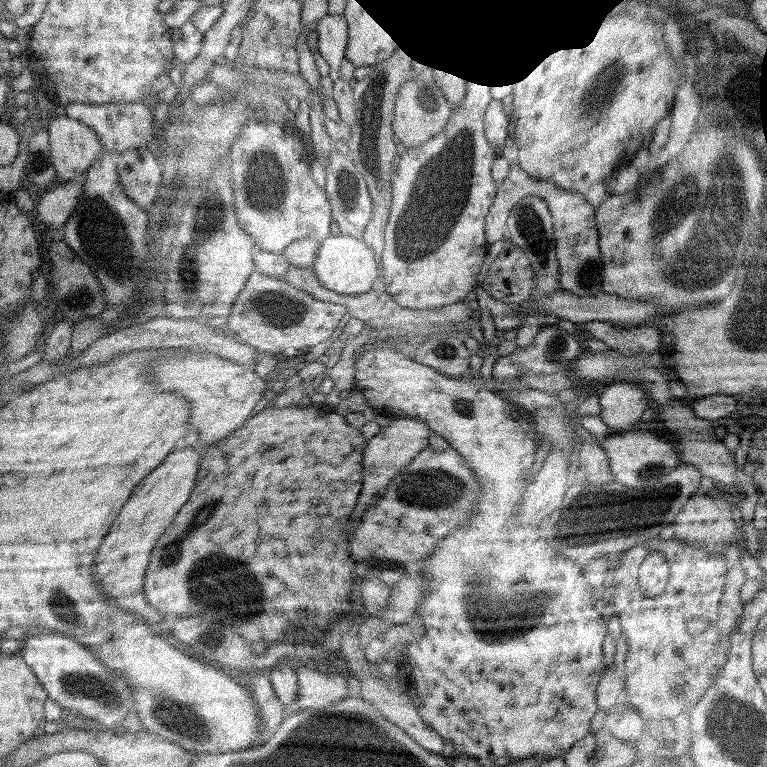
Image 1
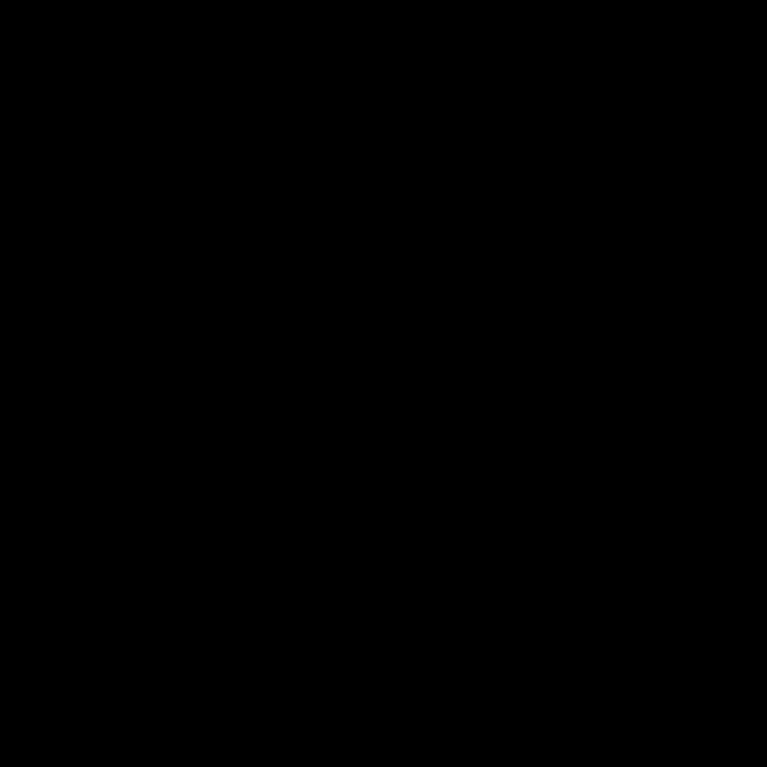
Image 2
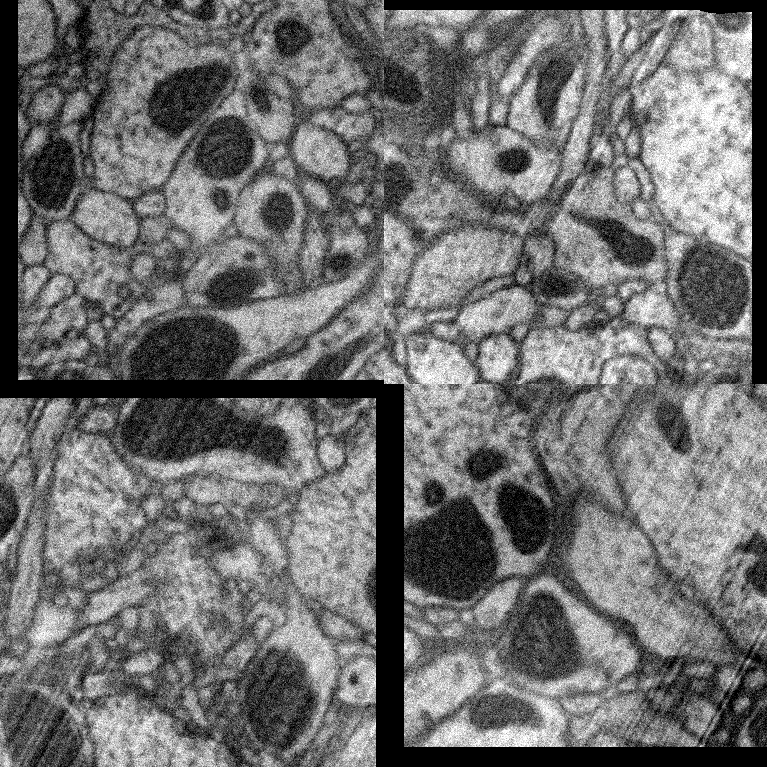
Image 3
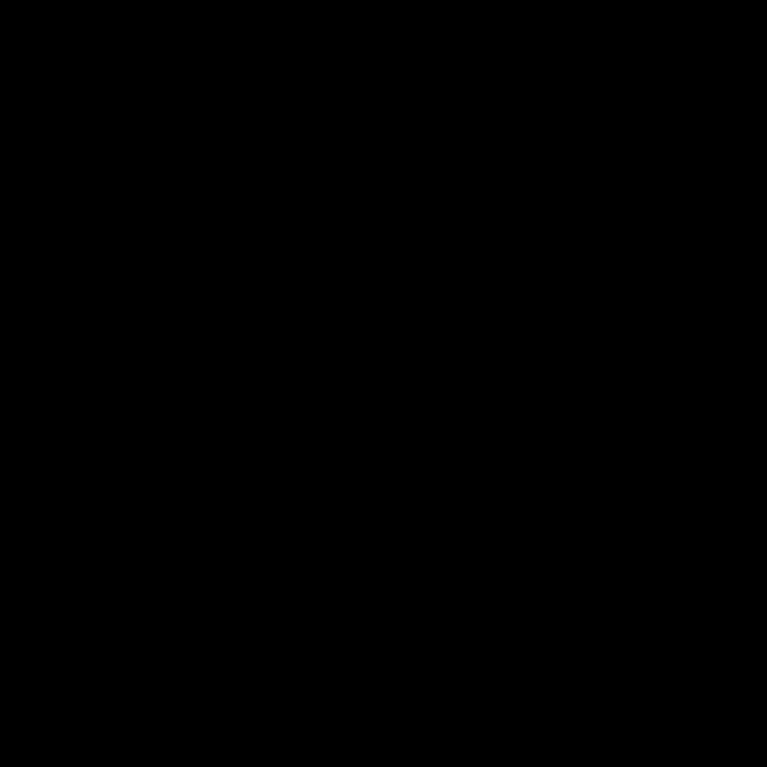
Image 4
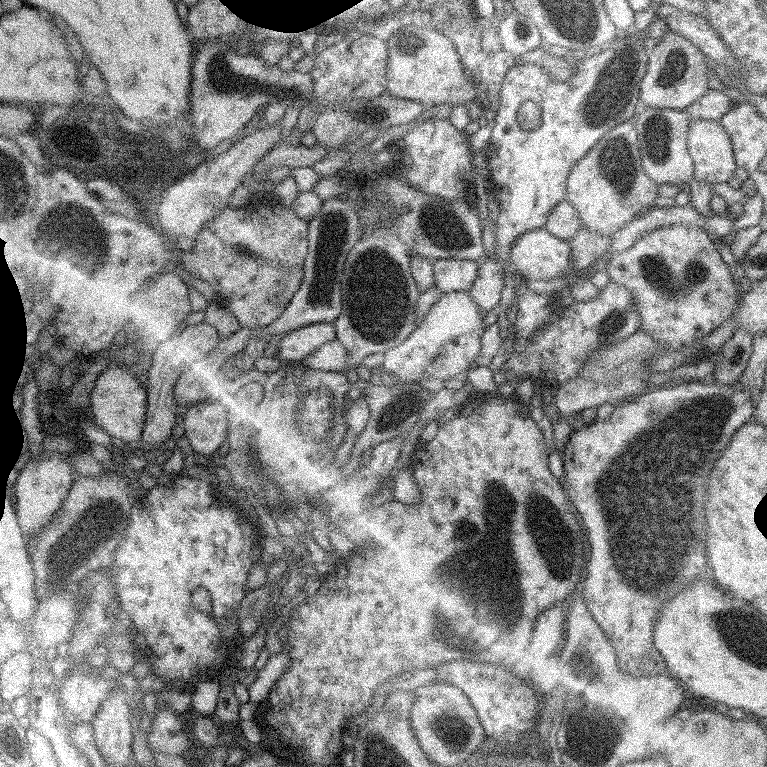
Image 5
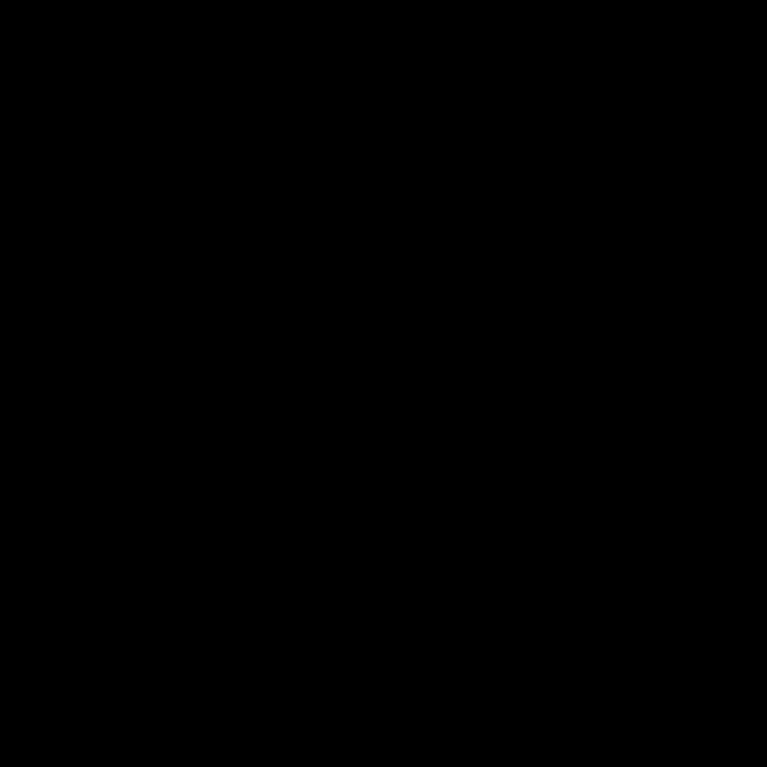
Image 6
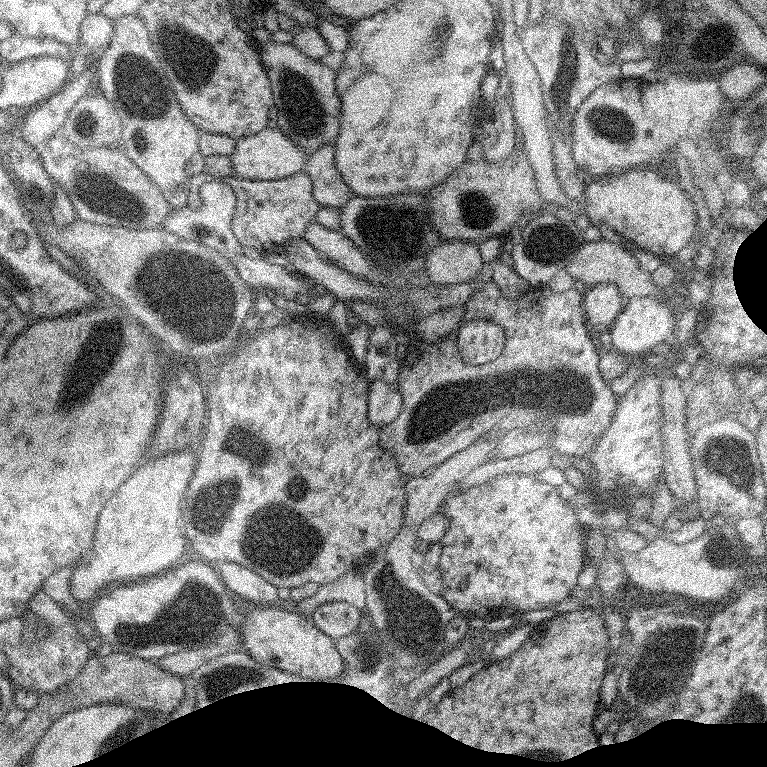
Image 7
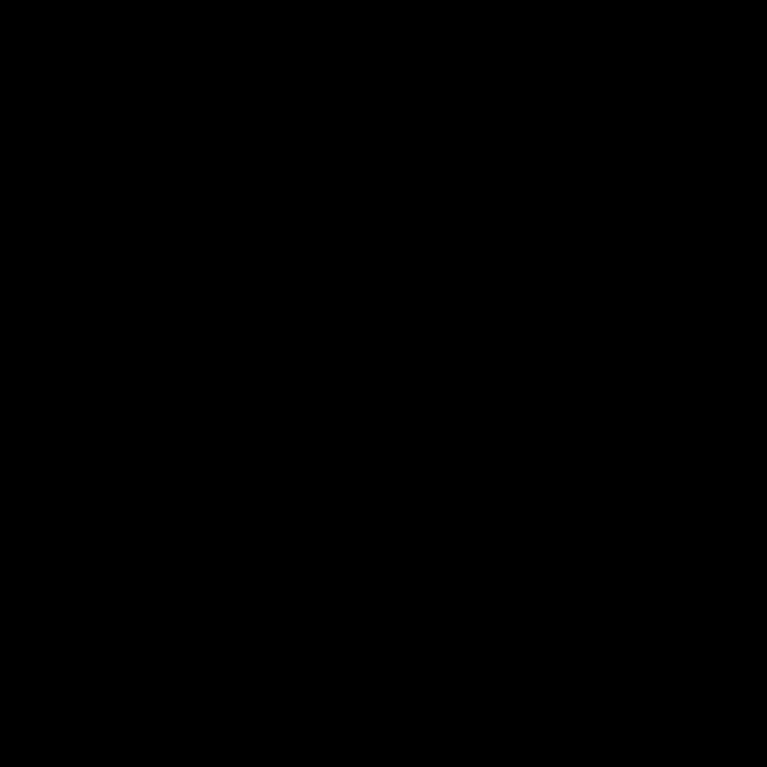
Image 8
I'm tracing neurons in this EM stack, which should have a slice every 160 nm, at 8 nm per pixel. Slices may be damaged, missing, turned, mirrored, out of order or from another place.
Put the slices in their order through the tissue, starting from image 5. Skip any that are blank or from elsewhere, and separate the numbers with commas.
5, 3, 7, 1

